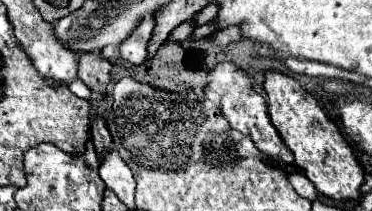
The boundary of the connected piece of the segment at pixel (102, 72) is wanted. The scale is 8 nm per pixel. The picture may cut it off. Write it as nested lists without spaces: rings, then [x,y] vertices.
[[[79,53],[79,79],[95,93],[107,95],[113,65],[99,53]]]

